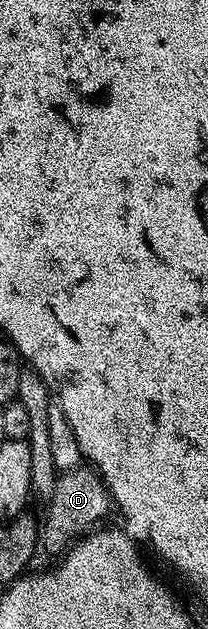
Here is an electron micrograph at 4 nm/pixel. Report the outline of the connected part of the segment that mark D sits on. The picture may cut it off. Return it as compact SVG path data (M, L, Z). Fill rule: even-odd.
M79 466L61 473L48 497L48 504L50 513L40 524L40 548L51 552L54 558L61 557L75 540L82 539L95 526L101 525L105 521L102 519L112 512L110 492L101 476L90 466Z

